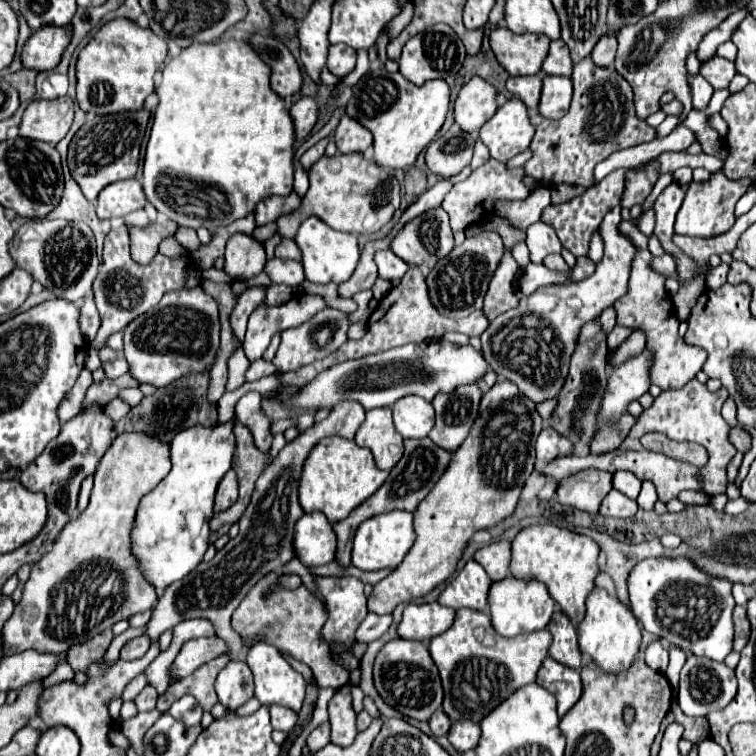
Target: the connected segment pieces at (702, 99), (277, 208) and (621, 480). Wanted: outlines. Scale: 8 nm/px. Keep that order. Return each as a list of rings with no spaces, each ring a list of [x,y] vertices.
[[[689,77],[691,93],[693,93],[693,109],[707,109],[711,99],[711,85],[703,81],[703,77]]]
[[[291,191],[287,197],[269,197],[267,201],[261,201],[255,207],[257,225],[265,225],[269,221],[275,221],[283,213],[291,213],[293,209],[299,207],[299,203],[301,203],[301,199],[295,191]]]
[[[617,471],[613,475],[613,487],[631,499],[637,499],[637,495],[641,491],[641,479],[635,477],[635,473],[631,473],[631,471]]]

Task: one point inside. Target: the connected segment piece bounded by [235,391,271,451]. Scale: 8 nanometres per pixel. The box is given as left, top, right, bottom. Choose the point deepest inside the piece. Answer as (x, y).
(248, 411)

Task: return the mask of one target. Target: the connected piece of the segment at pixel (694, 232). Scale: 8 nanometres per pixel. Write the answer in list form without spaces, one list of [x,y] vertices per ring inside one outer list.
[[[713,173],[711,179],[705,183],[691,183],[685,195],[685,201],[677,213],[675,233],[691,235],[691,237],[717,237],[717,235],[727,233],[735,223],[735,217],[733,217],[735,203],[739,201],[741,195],[747,193],[749,185],[751,185],[749,177],[731,181],[723,173]]]

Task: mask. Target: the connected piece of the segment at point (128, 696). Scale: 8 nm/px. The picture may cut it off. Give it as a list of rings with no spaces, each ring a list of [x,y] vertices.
[[[140,673],[125,687],[121,695],[122,700],[133,700],[147,685],[145,674]]]

